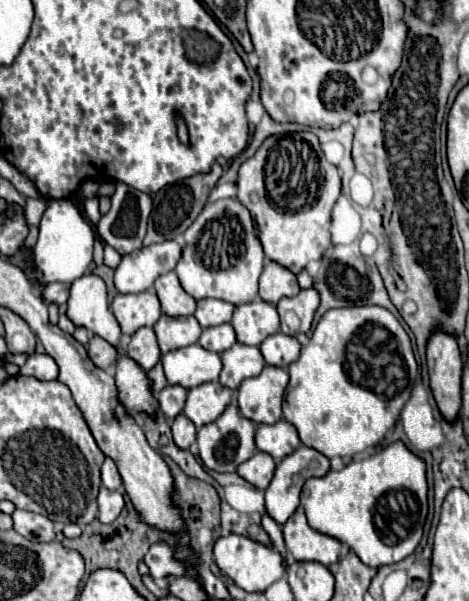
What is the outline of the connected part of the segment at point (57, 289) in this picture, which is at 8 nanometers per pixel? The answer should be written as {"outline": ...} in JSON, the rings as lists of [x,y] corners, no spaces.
{"outline":[[[47,283],[45,291],[43,291],[43,299],[45,299],[47,303],[55,301],[55,303],[57,303],[57,305],[63,309],[63,313],[65,313],[69,287],[71,287],[71,283]]]}

